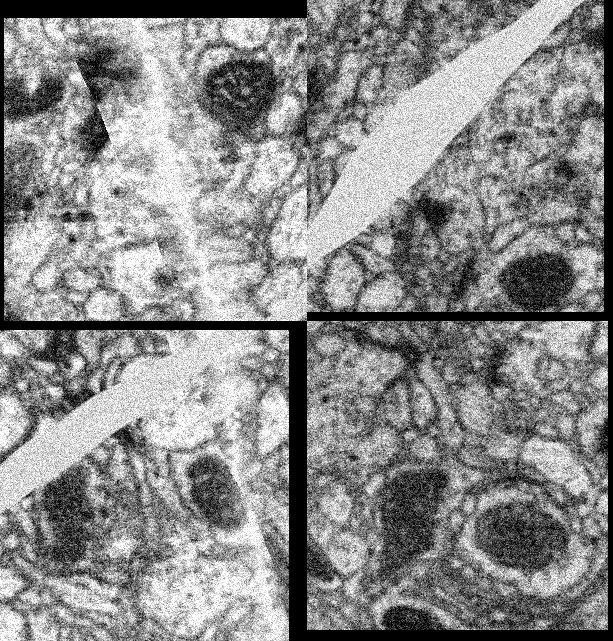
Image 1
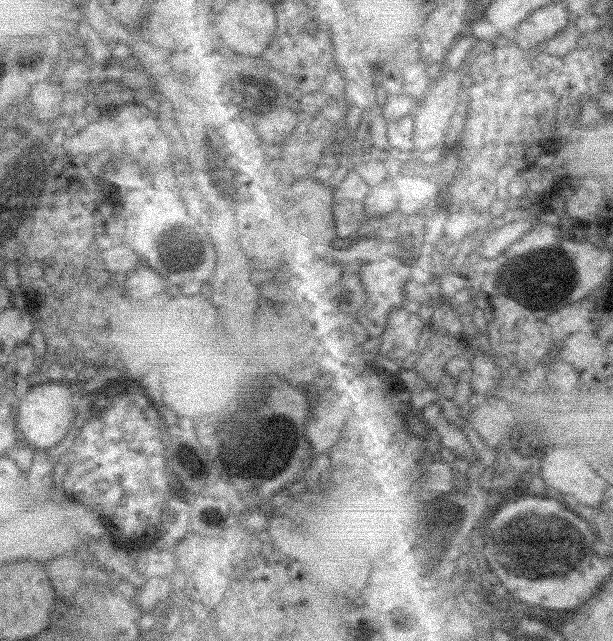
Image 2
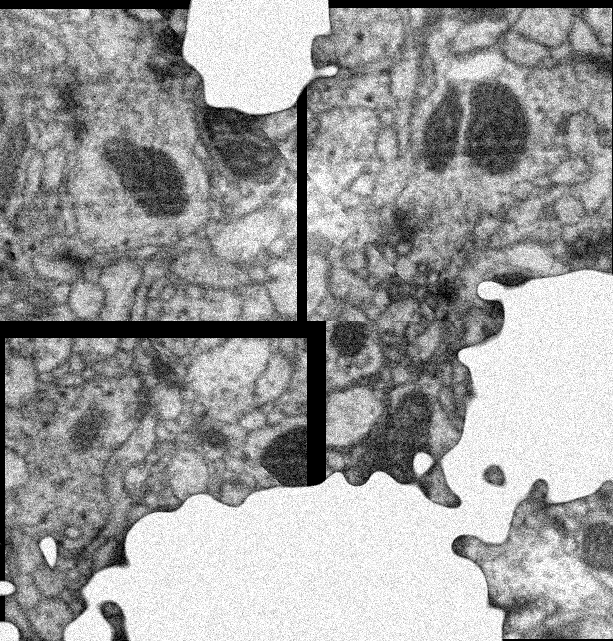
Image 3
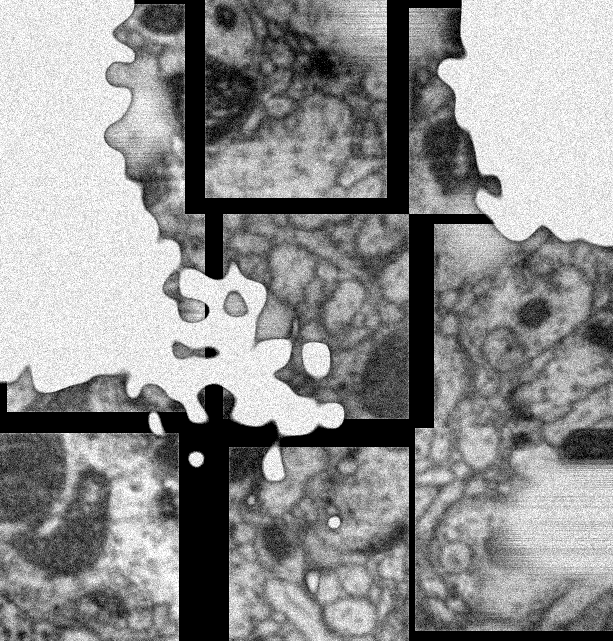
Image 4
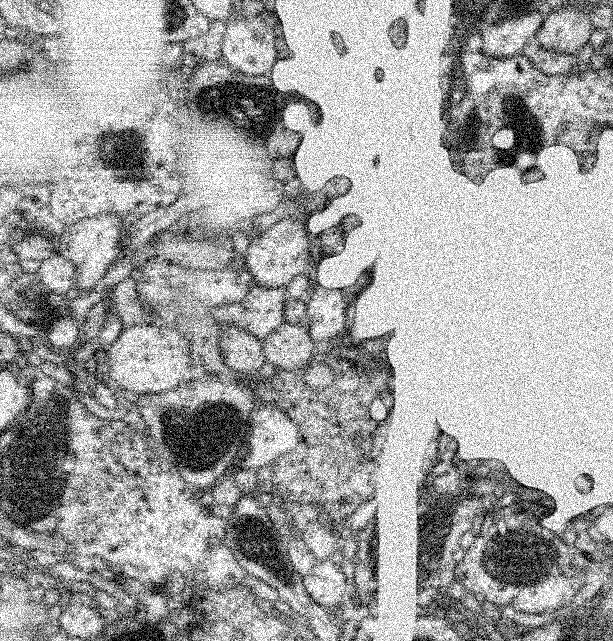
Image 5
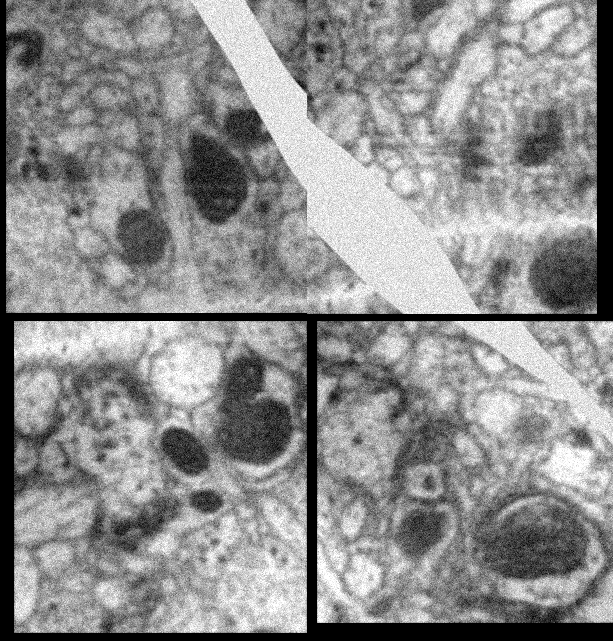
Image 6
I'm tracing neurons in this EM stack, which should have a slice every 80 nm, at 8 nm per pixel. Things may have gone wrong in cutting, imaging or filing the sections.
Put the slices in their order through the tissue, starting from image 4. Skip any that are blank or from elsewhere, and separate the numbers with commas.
4, 3, 5, 1, 2, 6

